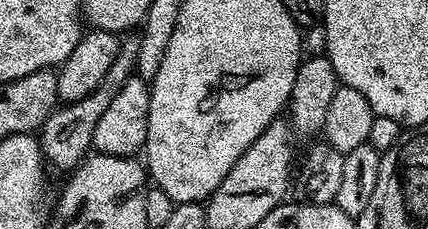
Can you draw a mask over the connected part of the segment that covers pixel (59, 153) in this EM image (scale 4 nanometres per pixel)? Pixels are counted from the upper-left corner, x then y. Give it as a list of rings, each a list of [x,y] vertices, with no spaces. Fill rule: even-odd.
[[[122,37],[119,52],[115,56],[111,68],[107,68],[107,76],[103,76],[103,80],[99,80],[99,88],[95,88],[95,92],[91,92],[91,96],[83,96],[83,100],[58,105],[57,109],[53,111],[53,115],[41,125],[39,131],[41,153],[44,154],[46,163],[52,169],[54,166],[57,170],[69,172],[81,165],[93,145],[95,124],[99,124],[103,112],[107,112],[111,100],[115,100],[115,96],[119,96],[123,84],[127,84],[127,80],[134,78],[137,73],[138,60],[139,37]]]

